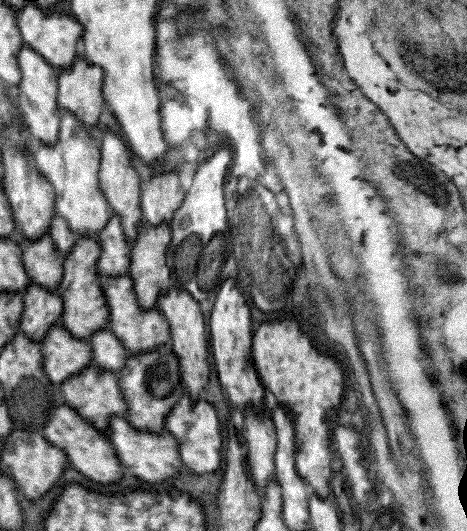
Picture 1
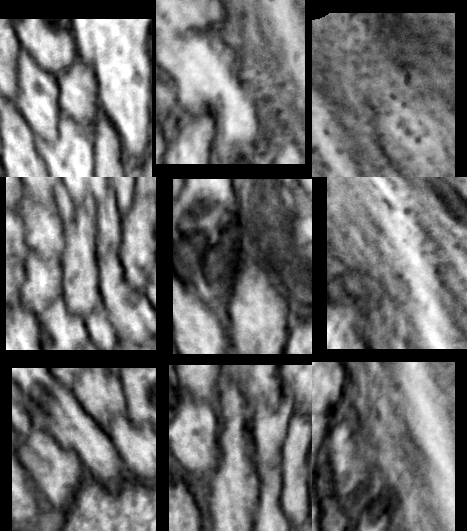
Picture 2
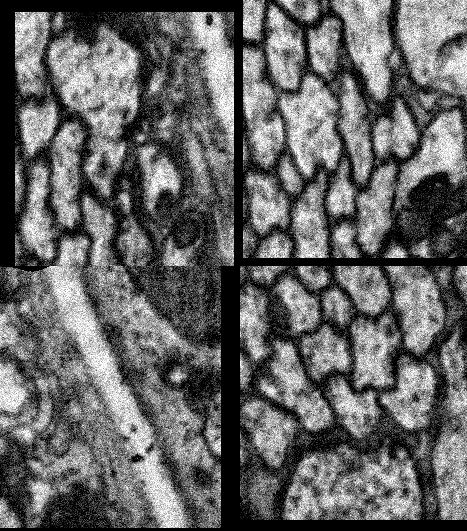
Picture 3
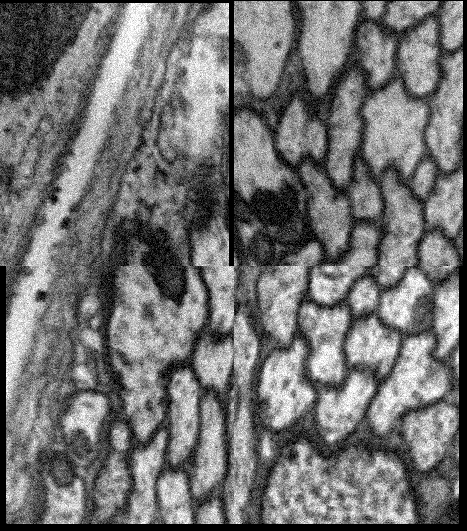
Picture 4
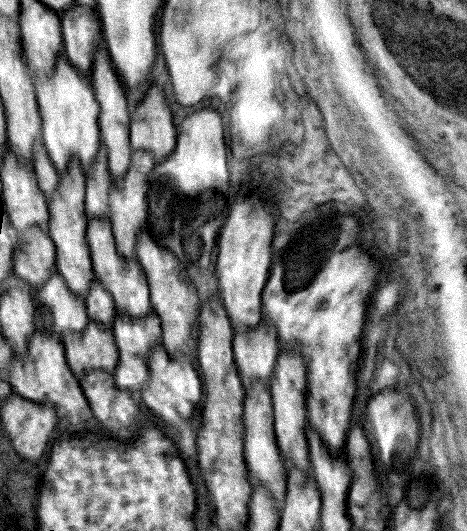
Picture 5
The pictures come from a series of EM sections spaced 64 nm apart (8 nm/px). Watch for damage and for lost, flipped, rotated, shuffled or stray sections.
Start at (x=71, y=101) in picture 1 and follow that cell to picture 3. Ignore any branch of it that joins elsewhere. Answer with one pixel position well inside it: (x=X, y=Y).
(x=323, y=43)

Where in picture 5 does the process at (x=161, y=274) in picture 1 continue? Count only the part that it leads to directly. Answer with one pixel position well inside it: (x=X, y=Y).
(x=127, y=197)

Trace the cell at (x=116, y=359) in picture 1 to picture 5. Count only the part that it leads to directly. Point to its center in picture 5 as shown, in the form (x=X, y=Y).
(x=100, y=305)

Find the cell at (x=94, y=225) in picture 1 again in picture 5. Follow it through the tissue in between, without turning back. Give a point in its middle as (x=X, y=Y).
(x=69, y=115)

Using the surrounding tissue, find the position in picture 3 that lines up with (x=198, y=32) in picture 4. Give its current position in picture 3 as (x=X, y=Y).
(x=5, y=300)

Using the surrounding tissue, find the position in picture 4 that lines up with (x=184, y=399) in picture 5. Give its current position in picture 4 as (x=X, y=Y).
(x=274, y=392)

